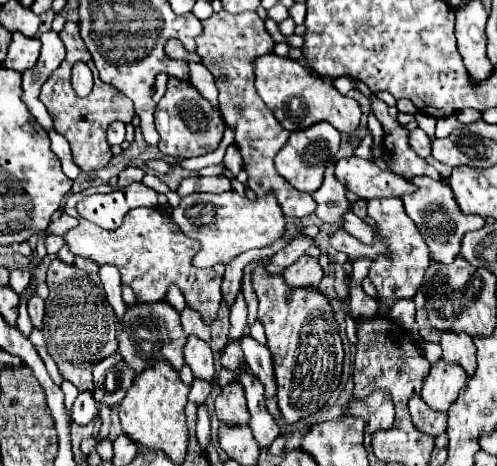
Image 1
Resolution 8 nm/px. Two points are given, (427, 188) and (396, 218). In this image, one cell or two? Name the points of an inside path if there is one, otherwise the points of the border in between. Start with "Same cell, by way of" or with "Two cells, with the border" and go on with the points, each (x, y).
Two cells, with the border (401, 197), (406, 214), (416, 223), (422, 238), (426, 241), (432, 262)

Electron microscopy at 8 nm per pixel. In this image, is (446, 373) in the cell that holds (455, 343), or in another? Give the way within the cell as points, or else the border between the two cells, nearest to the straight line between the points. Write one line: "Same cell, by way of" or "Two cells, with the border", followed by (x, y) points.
Two cells, with the border (442, 359), (444, 359), (447, 363), (450, 364), (458, 364), (459, 367), (463, 368), (463, 371), (466, 371), (466, 374), (469, 377)

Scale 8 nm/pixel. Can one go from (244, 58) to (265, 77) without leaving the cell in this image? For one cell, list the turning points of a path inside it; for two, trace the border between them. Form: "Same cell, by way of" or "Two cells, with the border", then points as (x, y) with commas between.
Two cells, with the border (273, 53), (264, 54), (254, 62), (255, 87), (258, 96), (262, 98), (264, 104), (272, 111), (274, 118), (279, 122), (279, 127), (285, 128)

